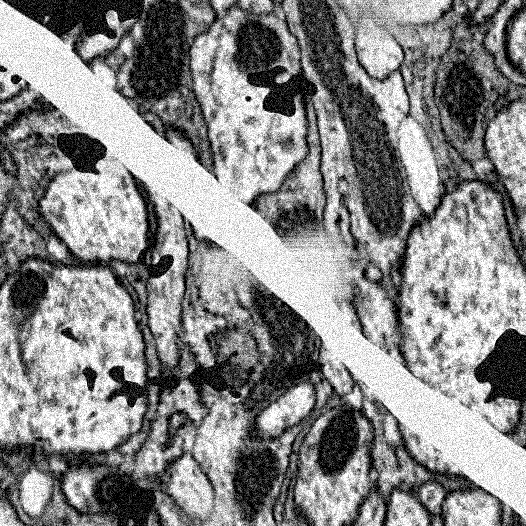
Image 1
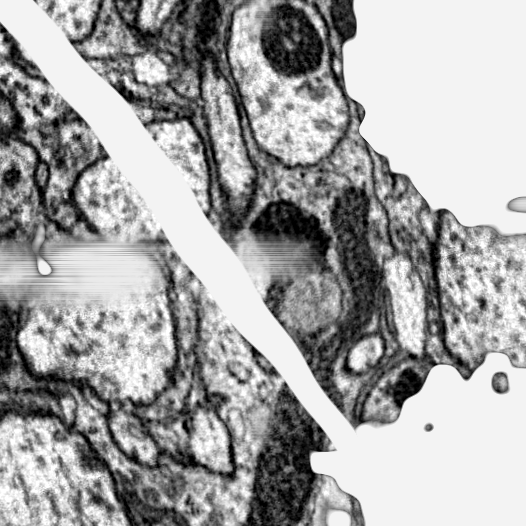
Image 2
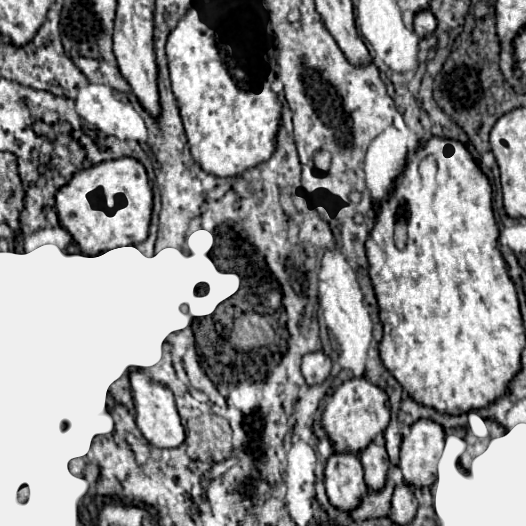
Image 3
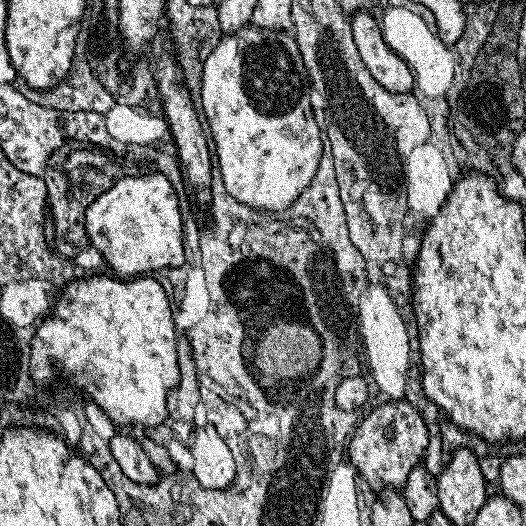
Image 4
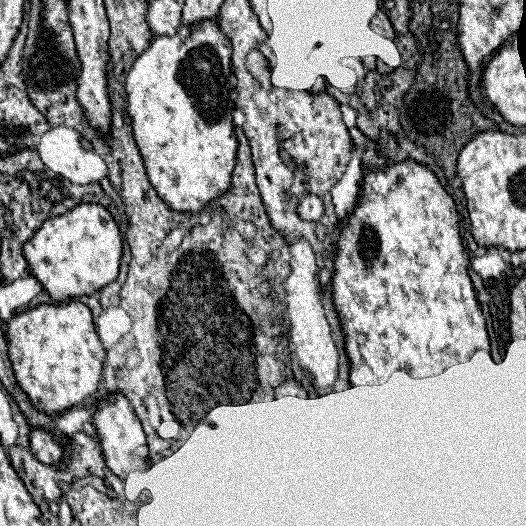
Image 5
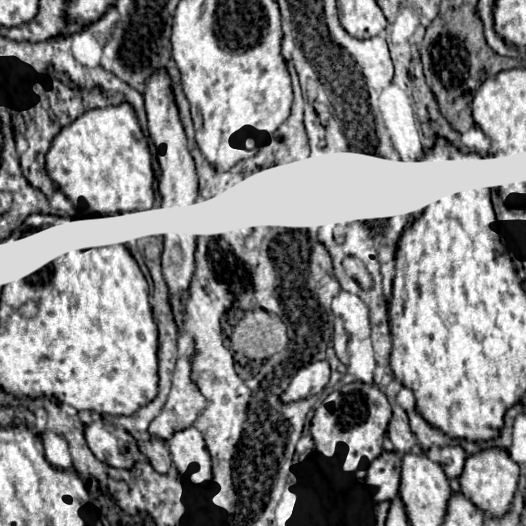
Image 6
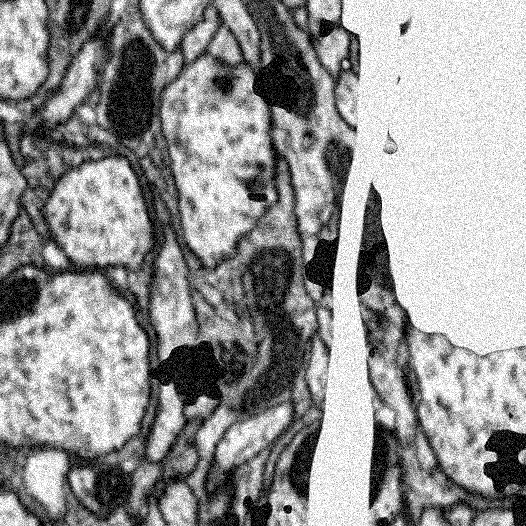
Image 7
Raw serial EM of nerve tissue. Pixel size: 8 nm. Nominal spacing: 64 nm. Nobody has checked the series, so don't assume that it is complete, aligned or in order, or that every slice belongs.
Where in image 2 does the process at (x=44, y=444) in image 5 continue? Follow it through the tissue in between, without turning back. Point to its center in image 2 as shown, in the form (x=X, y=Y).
(x=129, y=433)

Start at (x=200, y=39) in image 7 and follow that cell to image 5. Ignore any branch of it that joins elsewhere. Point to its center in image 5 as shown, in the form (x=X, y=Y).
(x=163, y=18)

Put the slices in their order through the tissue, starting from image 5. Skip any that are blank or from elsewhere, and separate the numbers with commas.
5, 3, 4, 2, 6, 1, 7

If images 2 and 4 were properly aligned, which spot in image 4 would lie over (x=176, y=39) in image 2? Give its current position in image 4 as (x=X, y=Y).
(x=149, y=91)

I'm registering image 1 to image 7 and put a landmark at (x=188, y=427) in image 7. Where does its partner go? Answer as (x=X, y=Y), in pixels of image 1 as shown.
(x=198, y=419)

